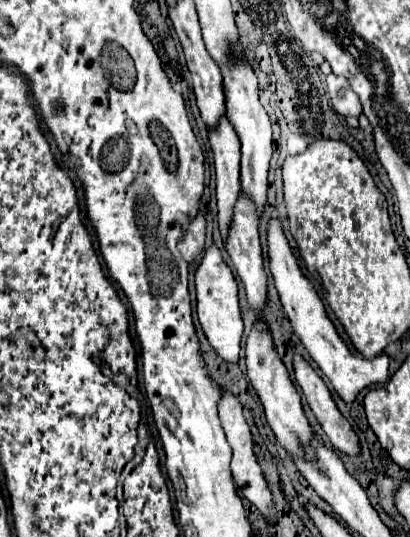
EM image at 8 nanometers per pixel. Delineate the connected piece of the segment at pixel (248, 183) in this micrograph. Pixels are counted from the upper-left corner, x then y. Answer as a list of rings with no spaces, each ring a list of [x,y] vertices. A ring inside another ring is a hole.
[[[236,49],[234,57],[228,65],[220,65],[222,71],[222,79],[224,79],[224,95],[226,95],[226,115],[230,119],[230,123],[234,125],[240,143],[242,143],[242,191],[246,195],[250,195],[256,205],[258,205],[258,213],[264,211],[264,203],[266,203],[266,189],[268,189],[268,163],[272,157],[272,123],[264,111],[264,107],[258,101],[258,81],[254,71],[248,65],[246,55]]]

